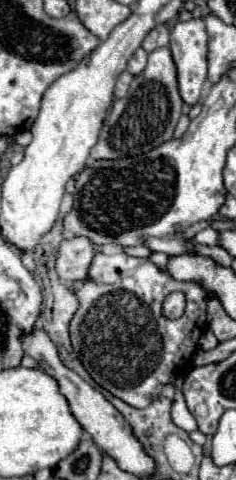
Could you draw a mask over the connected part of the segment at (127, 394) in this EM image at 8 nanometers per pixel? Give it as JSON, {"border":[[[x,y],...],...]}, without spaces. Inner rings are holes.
{"border":[[[99,251],[93,257],[87,277],[75,281],[71,291],[79,301],[69,323],[73,353],[97,385],[137,409],[145,409],[155,401],[163,385],[171,383],[185,363],[191,363],[199,337],[207,329],[207,291],[197,287],[197,283],[177,283],[169,279],[169,275],[157,269],[149,259],[125,253],[105,255]],[[173,291],[185,295],[185,313],[177,319],[167,319],[161,309]]]}

